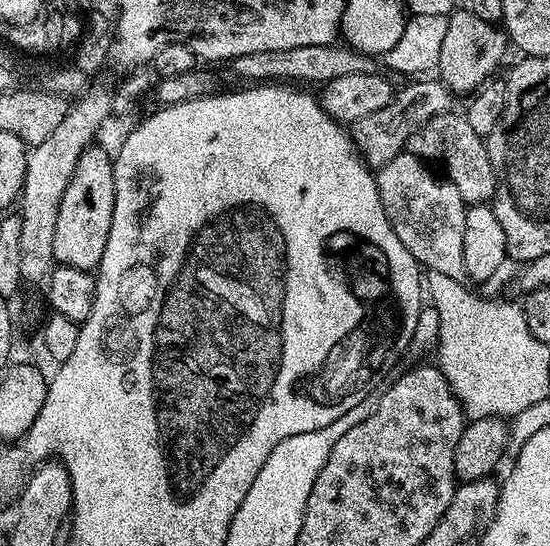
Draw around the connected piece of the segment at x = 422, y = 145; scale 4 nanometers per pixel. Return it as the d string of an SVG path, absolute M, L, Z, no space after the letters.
M451 111L433 117L428 129L438 137L422 137L423 135L411 137L408 142L409 152L421 155L431 162L439 161L446 168L445 176L456 187L456 191L460 191L462 200L467 206L493 202L498 180L488 159L486 143L483 137L476 135L476 131L472 131L472 127L468 127L465 116L461 112Z

